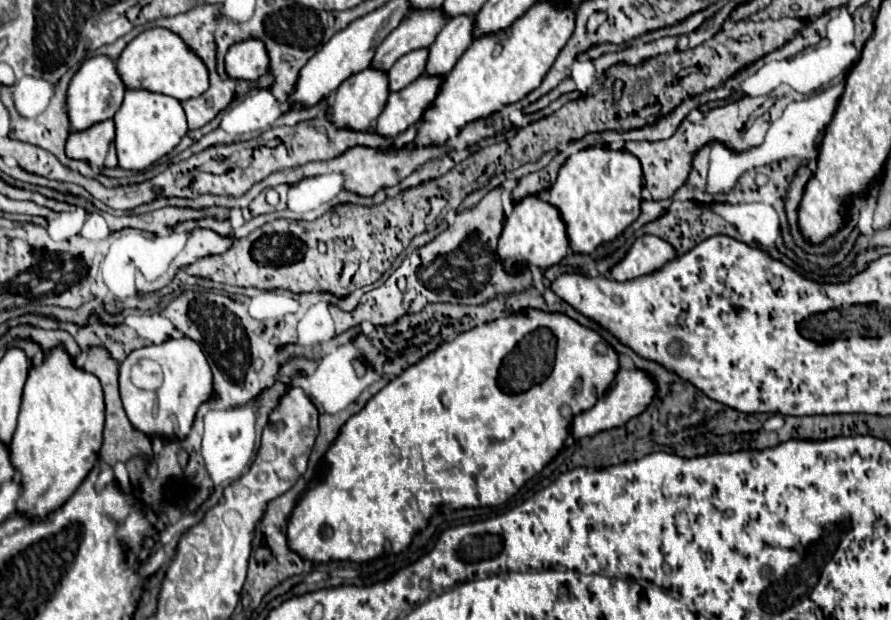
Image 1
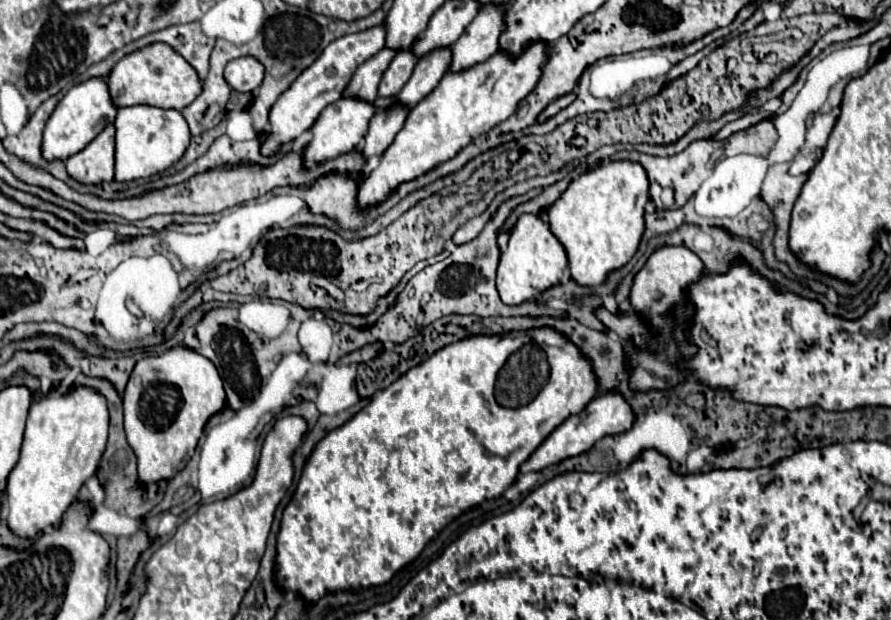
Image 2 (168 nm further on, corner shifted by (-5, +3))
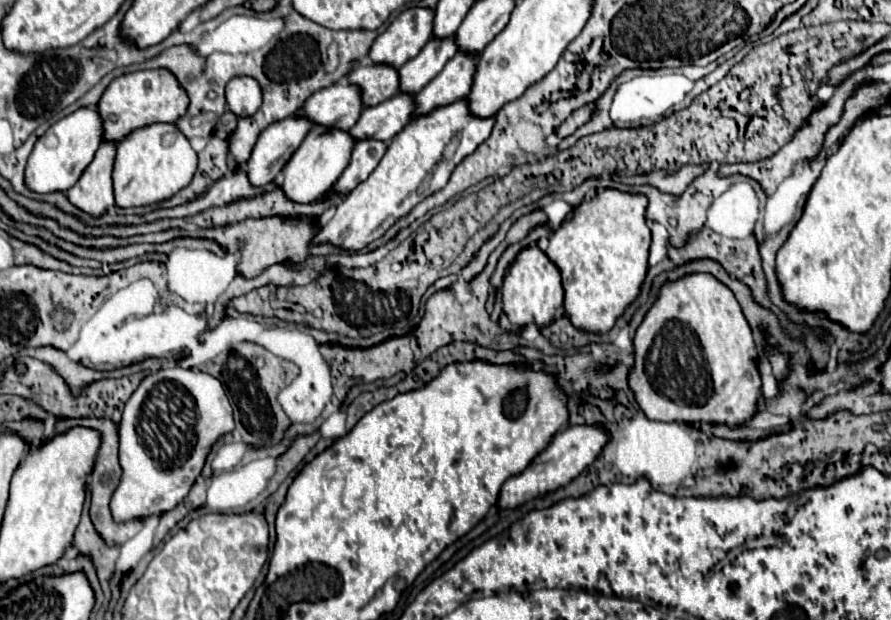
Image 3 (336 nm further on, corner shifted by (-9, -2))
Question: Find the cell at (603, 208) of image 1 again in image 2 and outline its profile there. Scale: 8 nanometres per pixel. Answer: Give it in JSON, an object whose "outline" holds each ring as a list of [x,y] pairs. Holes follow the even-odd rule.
{"outline":[[[629,159],[601,163],[569,183],[549,207],[549,225],[567,251],[575,281],[581,285],[599,285],[611,269],[623,267],[633,257],[645,229],[643,209],[647,201],[647,173],[639,163]]]}

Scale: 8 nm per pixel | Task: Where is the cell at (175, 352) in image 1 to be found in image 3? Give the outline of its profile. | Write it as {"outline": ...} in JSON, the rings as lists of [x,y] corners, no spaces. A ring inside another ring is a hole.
{"outline":[[[179,366],[149,374],[127,400],[119,424],[121,478],[111,496],[115,522],[141,520],[181,504],[199,478],[213,444],[233,426],[231,404],[217,378]]]}

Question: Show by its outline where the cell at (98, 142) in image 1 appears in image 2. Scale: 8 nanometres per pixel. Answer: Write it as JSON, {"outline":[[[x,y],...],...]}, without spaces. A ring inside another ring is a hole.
{"outline":[[[107,125],[85,149],[67,159],[67,173],[81,183],[113,181],[115,127]]]}

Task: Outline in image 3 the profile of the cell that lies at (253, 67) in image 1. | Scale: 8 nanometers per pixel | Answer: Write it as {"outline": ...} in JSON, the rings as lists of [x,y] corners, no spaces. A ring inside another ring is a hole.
{"outline":[[[249,76],[233,78],[225,88],[225,100],[229,112],[233,112],[237,118],[249,118],[261,106],[261,88]]]}

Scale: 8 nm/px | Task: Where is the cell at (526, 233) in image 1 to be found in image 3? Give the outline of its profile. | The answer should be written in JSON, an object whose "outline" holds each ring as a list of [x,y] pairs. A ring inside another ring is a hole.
{"outline":[[[535,244],[521,250],[501,286],[501,302],[503,314],[513,328],[523,330],[529,324],[535,324],[537,328],[549,326],[557,318],[559,308],[563,306],[563,286],[559,268]]]}

